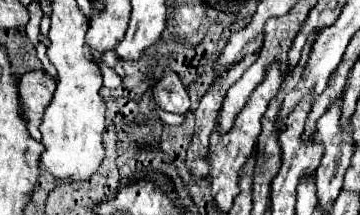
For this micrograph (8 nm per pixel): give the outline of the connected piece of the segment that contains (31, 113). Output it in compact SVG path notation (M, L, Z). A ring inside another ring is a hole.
M43 70L27 72L21 76L19 92L21 92L21 106L23 106L23 116L27 120L29 134L35 140L41 140L41 132L39 132L41 116L43 116L45 108L49 106L49 100L53 98L55 78Z

